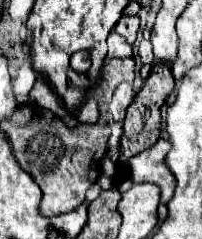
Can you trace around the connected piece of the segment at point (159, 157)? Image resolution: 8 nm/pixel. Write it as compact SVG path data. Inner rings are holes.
M160 139L154 147L134 155L128 163L130 163L130 171L132 171L132 179L136 183L140 181L150 181L150 183L158 183L162 189L162 203L168 203L172 199L174 187L176 187L176 179L170 173L168 165L166 165L166 155L170 151L170 141Z

